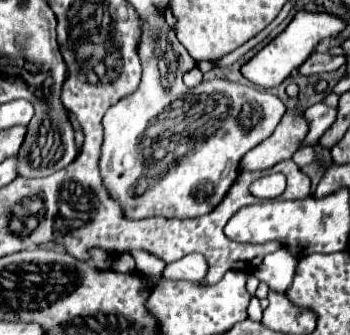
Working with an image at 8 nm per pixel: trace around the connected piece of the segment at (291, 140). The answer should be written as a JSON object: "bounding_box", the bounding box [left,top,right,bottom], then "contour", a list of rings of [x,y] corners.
{"bounding_box":[239,111,307,171],"contour":[[[287,111],[277,125],[277,129],[257,147],[253,147],[239,163],[241,171],[263,171],[269,169],[299,149],[303,137],[307,135],[307,121],[301,111]]]}

